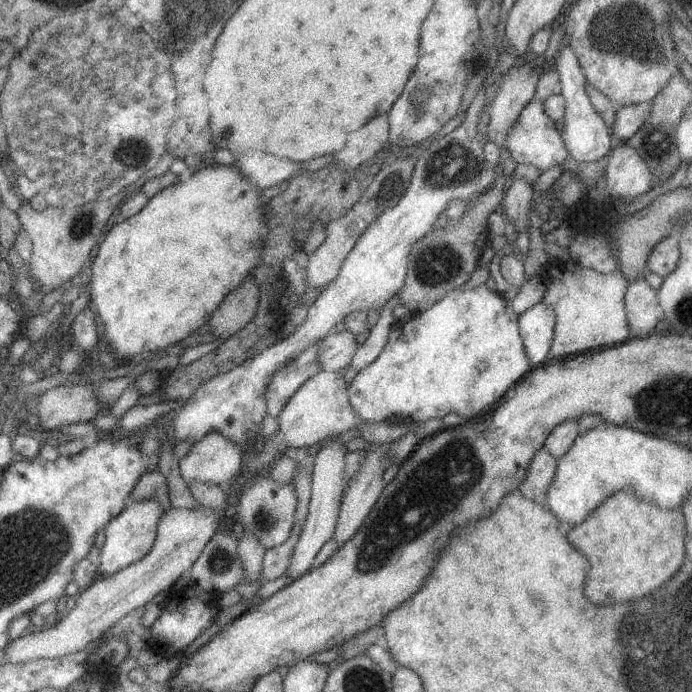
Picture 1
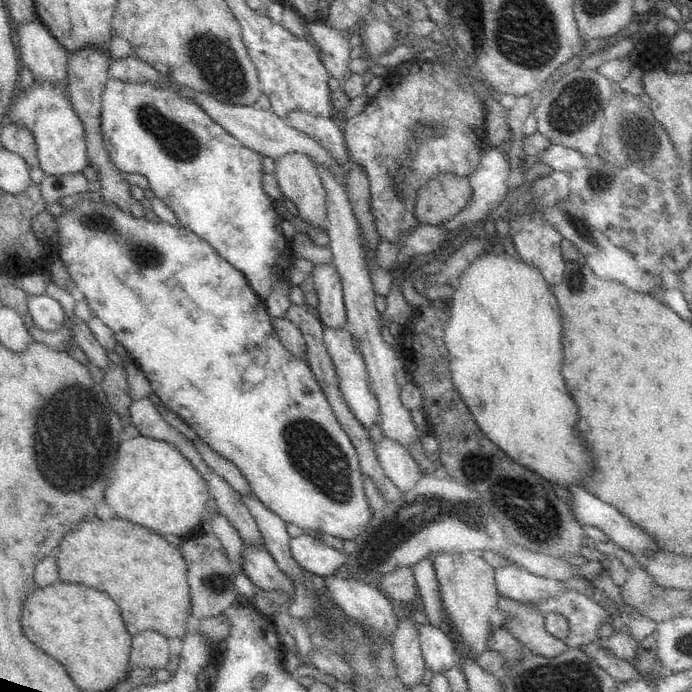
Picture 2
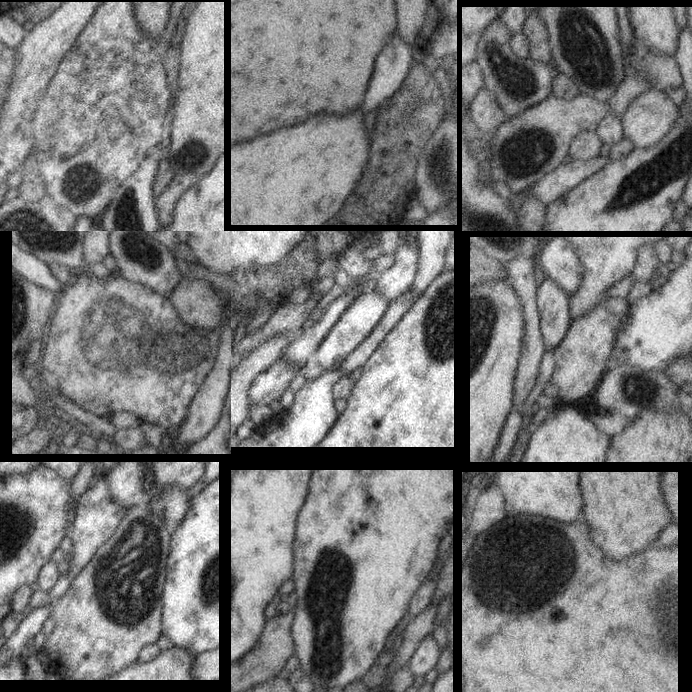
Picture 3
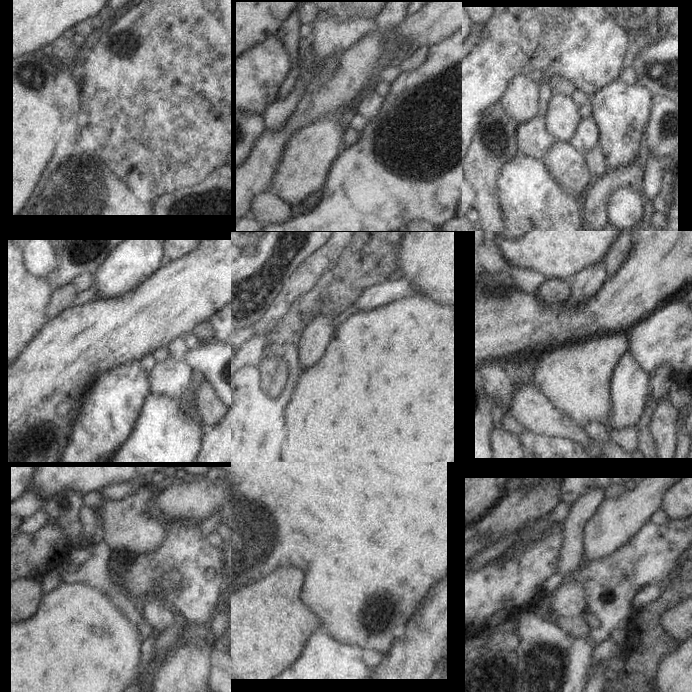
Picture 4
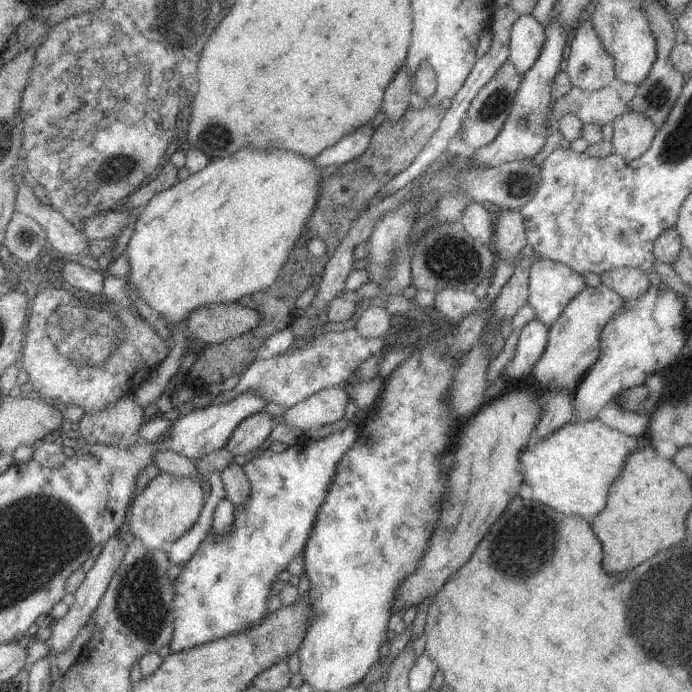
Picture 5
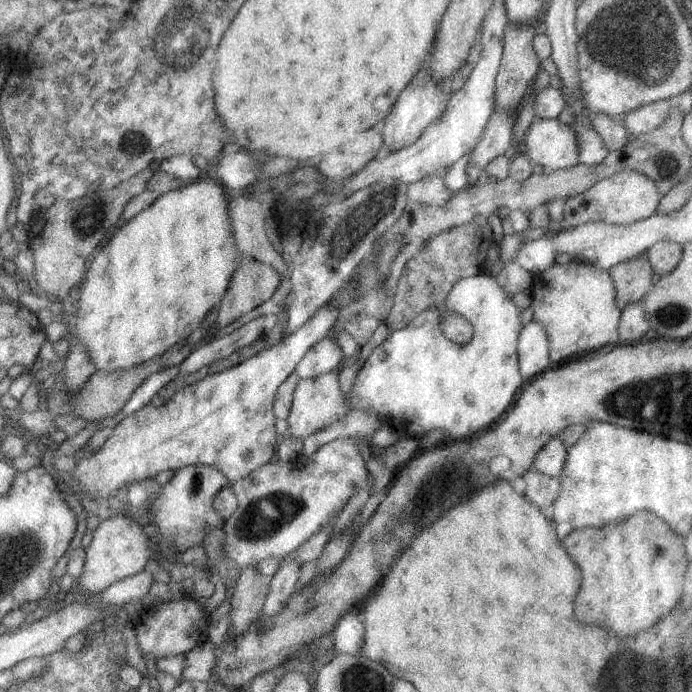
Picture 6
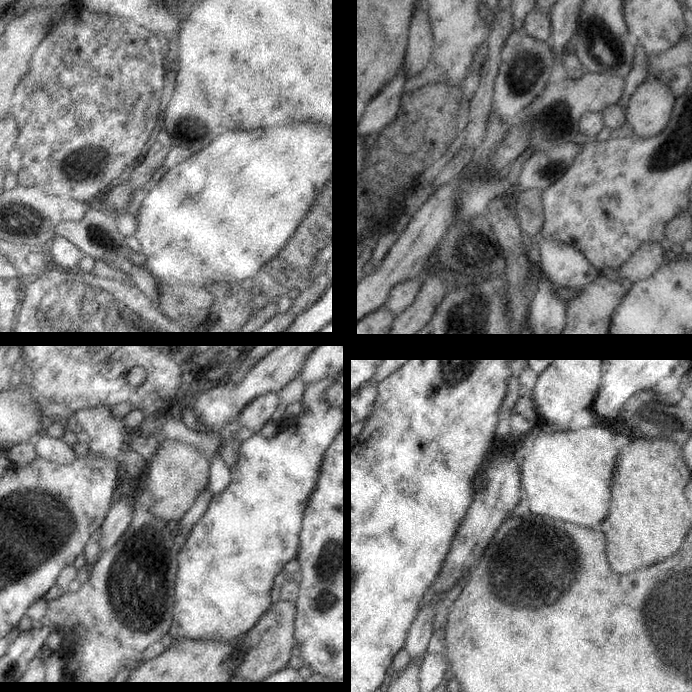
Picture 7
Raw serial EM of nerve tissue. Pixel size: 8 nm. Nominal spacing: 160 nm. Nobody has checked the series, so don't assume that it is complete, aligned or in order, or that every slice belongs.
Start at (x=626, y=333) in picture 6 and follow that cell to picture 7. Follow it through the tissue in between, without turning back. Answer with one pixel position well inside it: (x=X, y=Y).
(x=650, y=257)

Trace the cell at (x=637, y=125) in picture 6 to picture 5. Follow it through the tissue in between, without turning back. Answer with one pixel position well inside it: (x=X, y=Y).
(x=601, y=107)

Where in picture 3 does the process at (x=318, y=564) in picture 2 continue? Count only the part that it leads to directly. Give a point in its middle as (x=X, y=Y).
(x=554, y=309)

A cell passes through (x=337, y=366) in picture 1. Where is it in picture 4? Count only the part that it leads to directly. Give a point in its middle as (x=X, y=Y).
(x=569, y=600)

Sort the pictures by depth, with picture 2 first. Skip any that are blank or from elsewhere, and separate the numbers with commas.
2, 3, 7, 5, 4, 1, 6

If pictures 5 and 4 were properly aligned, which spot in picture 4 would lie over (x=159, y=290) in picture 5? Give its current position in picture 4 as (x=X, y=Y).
(x=85, y=629)

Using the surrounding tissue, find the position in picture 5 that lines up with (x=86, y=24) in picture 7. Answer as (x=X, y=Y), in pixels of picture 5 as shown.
(x=100, y=39)

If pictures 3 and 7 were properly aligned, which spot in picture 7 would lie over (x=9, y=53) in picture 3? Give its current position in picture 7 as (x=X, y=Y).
(x=2, y=37)

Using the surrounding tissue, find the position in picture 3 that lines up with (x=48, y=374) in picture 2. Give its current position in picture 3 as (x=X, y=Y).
(x=477, y=617)

